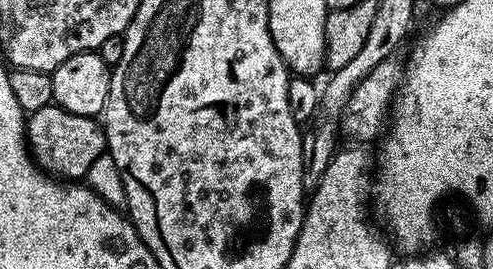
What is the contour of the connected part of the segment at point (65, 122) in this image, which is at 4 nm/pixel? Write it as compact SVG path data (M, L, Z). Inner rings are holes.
M56 104L39 108L39 112L28 115L25 137L34 162L58 180L84 179L91 164L95 164L95 160L99 160L99 156L107 150L105 131L96 117L75 116L75 112L67 112Z

